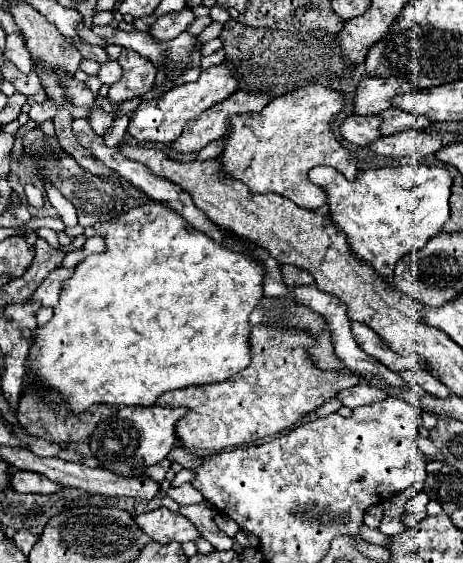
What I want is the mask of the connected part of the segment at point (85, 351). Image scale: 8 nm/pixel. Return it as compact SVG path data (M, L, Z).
M146 201L138 207L132 207L128 213L120 215L106 233L106 251L100 255L90 255L82 263L76 265L74 275L64 283L64 289L60 293L60 301L54 307L54 317L44 327L38 327L30 355L26 359L26 367L30 375L38 383L44 383L58 393L62 393L70 409L74 413L86 411L94 403L110 403L110 405L154 405L156 399L172 389L184 389L190 385L206 385L216 381L226 381L238 371L246 369L250 365L250 323L248 317L254 311L256 303L264 295L262 279L266 271L258 267L258 261L250 259L244 251L230 251L230 247L222 247L222 243L214 243L214 239L208 239L202 235L202 231L194 231L182 215L174 213L174 209L158 203L158 201Z

